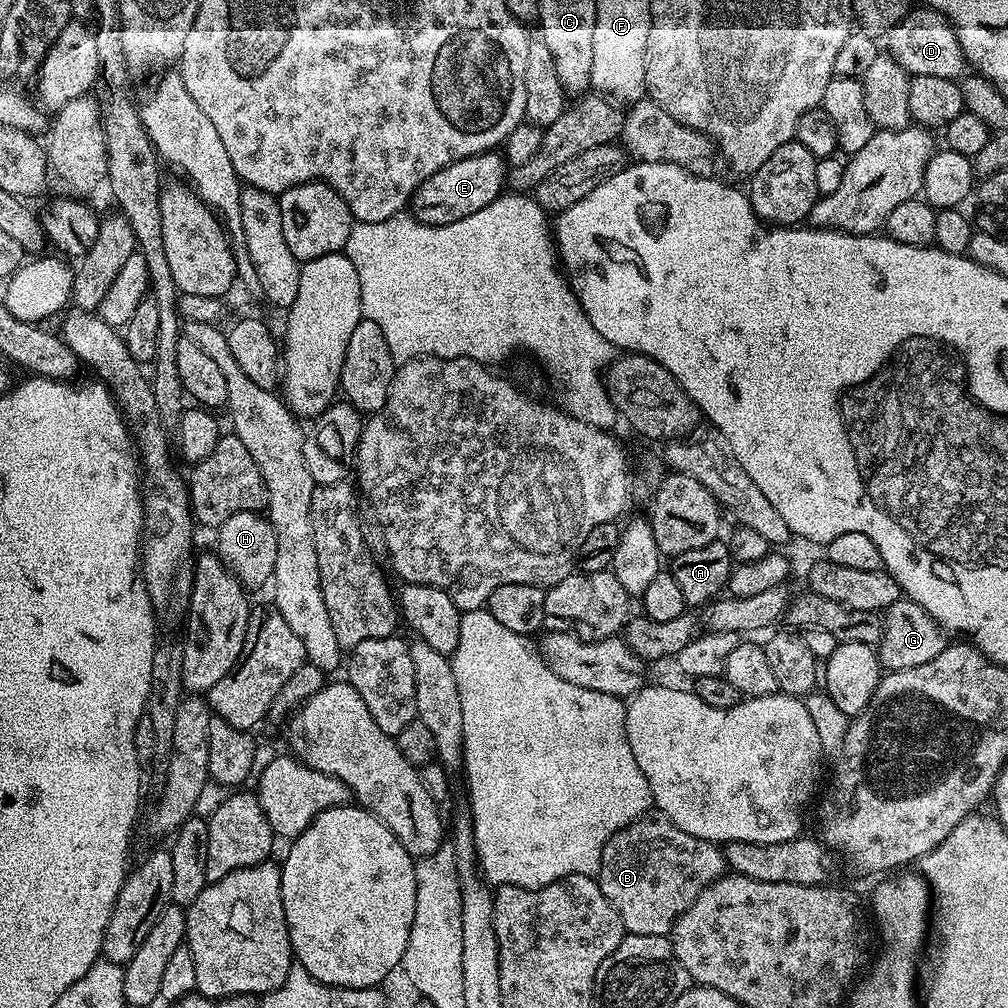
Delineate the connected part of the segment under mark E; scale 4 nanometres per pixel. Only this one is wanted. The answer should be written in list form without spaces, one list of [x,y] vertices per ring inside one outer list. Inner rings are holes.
[[[499,151],[467,156],[434,174],[412,195],[411,215],[423,224],[449,224],[490,206],[506,188],[506,161]]]

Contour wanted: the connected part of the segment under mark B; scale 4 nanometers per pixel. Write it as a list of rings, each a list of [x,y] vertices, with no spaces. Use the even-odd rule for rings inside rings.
[[[645,814],[630,822],[621,832],[616,832],[602,850],[598,879],[602,894],[618,910],[625,933],[634,936],[668,936],[676,920],[714,881],[725,875],[723,851],[710,840],[699,840],[686,830],[678,830],[674,822],[659,814]]]

